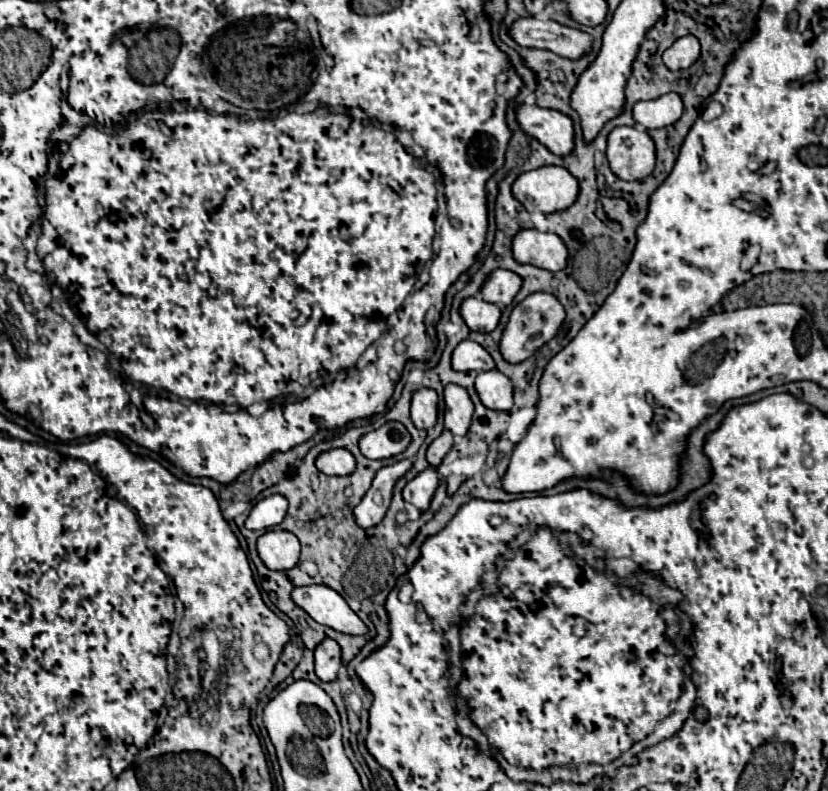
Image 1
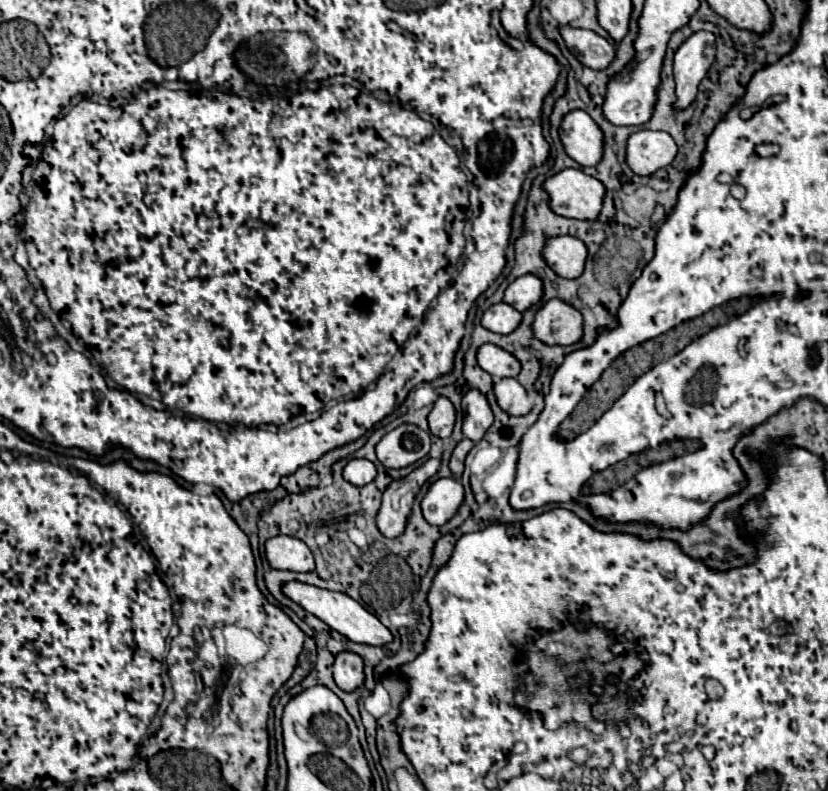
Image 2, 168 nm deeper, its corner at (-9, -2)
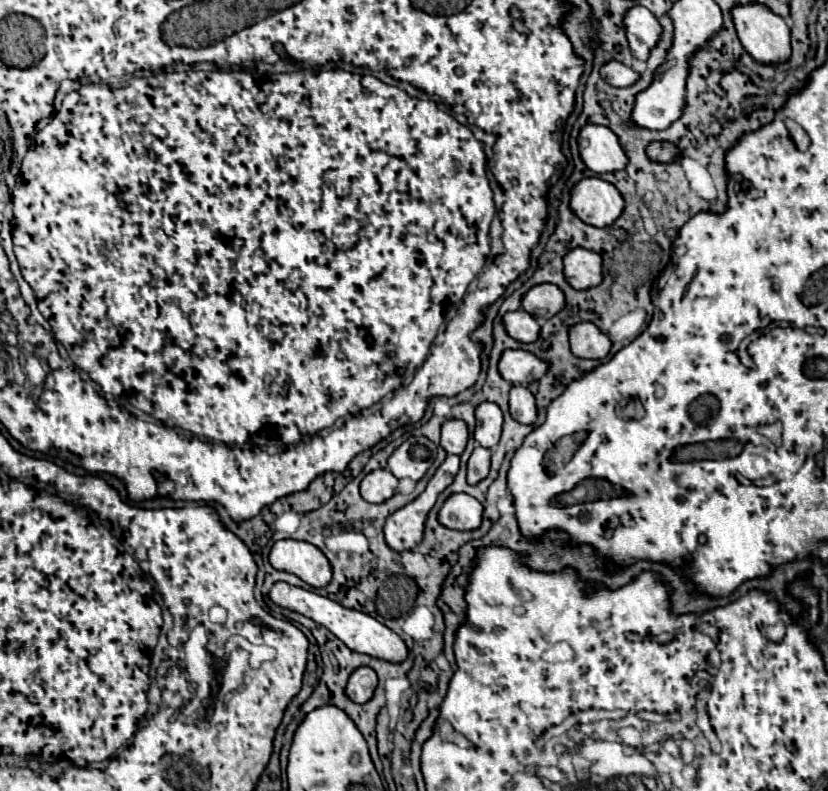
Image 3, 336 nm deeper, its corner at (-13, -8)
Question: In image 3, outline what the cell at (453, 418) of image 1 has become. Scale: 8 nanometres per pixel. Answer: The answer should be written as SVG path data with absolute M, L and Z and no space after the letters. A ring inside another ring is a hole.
M482 402L476 408L476 432L474 438L484 446L484 448L492 448L498 444L500 440L500 432L502 432L502 412L498 406L494 406L494 402Z

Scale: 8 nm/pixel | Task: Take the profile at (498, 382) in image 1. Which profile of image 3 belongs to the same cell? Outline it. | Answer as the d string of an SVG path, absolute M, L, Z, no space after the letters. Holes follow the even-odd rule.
M514 386L510 390L510 414L520 424L536 422L536 400L526 386Z

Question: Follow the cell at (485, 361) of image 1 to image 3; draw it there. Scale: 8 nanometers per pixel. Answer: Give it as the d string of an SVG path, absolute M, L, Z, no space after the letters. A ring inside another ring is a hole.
M506 350L500 358L498 370L504 380L508 380L514 386L528 386L530 382L536 382L550 370L548 362L542 362L538 356L526 352L526 350Z

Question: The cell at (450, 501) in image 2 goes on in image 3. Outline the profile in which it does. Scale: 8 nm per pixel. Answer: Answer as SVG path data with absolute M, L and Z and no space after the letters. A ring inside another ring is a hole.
M452 494L444 502L438 520L452 530L476 530L482 524L482 512L484 506L476 498L468 494Z

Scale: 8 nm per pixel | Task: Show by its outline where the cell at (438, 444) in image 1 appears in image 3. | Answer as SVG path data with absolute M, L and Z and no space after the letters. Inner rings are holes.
M474 448L468 460L468 484L478 484L488 476L490 470L490 450L488 448Z

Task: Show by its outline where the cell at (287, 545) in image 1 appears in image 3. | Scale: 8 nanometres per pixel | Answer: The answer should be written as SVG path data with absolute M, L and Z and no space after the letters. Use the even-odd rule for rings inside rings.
M278 540L270 550L270 564L276 570L296 574L312 588L324 588L332 578L332 566L328 558L310 542Z

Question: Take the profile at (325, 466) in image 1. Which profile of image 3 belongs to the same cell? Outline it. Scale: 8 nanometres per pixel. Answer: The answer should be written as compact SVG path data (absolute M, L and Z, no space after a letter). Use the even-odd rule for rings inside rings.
M376 470L368 474L360 484L362 498L374 504L390 500L396 494L396 488L398 488L398 478L390 470Z

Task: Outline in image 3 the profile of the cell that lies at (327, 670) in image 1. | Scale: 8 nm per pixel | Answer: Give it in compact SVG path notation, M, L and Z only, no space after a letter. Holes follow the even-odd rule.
M358 668L346 686L346 696L356 702L356 704L366 704L368 700L372 700L374 690L378 686L378 676L372 668Z

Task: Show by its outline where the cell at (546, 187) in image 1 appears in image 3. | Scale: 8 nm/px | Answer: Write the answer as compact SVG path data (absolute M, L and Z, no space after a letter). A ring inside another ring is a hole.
M594 176L584 178L574 186L570 206L582 222L606 228L620 218L624 210L624 198L614 184Z

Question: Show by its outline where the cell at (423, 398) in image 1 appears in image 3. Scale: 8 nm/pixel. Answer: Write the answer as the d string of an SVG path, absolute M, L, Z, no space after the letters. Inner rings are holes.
M446 420L442 424L442 440L440 446L448 454L460 456L468 444L468 426L464 420Z

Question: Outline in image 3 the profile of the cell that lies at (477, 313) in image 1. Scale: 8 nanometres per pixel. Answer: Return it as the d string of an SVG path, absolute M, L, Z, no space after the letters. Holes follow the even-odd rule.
M514 310L508 312L504 316L504 324L506 324L506 332L524 344L536 342L538 334L540 334L540 324L534 320L532 314L528 314L526 310Z

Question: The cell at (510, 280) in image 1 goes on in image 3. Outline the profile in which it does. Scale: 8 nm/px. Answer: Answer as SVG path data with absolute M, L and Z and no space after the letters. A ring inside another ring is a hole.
M538 284L522 298L522 308L538 320L552 318L558 310L562 310L562 306L566 306L566 298L554 284Z

